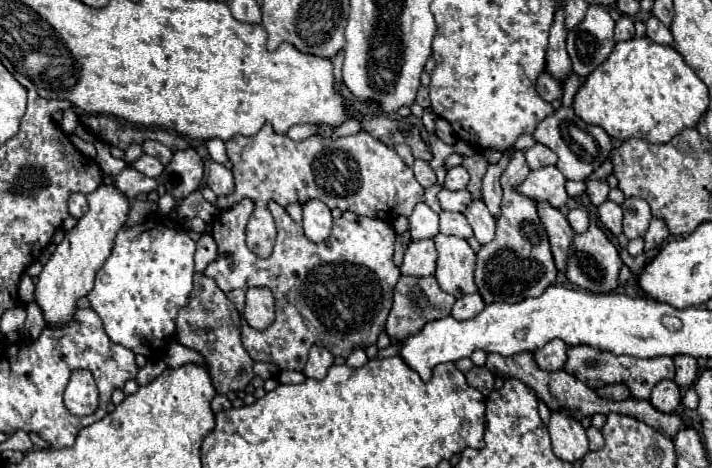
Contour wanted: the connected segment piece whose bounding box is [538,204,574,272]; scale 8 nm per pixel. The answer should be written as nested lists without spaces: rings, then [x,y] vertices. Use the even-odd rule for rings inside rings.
[[[540,204],[538,214],[540,214],[542,224],[548,232],[556,266],[558,266],[560,272],[564,272],[566,264],[568,264],[568,246],[572,244],[574,230],[570,228],[568,220],[556,208],[552,208],[550,204]]]

